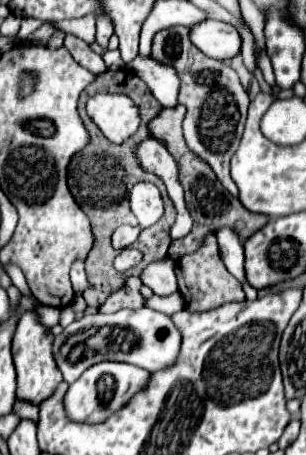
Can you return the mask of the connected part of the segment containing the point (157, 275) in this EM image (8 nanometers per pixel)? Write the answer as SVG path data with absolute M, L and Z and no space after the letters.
M167 255L163 261L149 263L141 275L141 283L147 285L155 295L167 297L178 291L177 277L175 274L175 261Z

